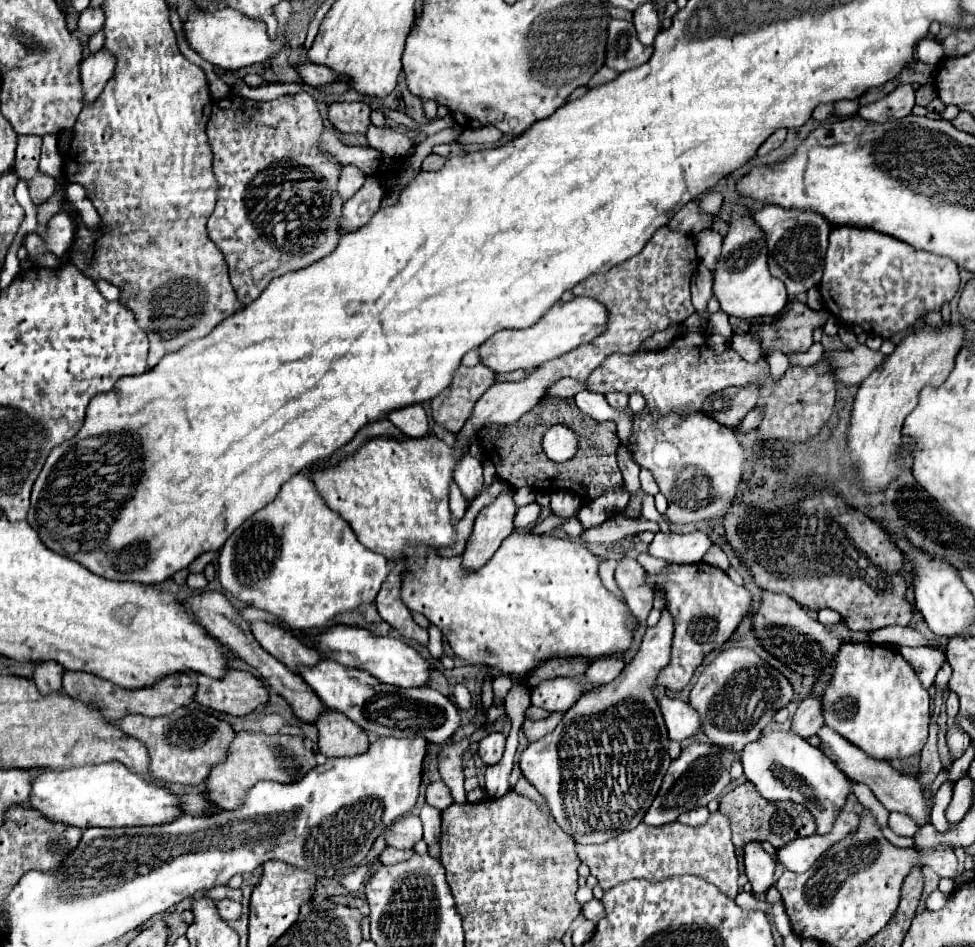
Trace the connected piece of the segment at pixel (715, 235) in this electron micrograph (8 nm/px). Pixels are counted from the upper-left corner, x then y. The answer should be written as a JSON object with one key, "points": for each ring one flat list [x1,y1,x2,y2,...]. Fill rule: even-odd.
{"points":[[704,229,696,235,696,251,700,257,700,263,712,269,716,265,716,259,720,257,722,249,722,235,714,229]]}

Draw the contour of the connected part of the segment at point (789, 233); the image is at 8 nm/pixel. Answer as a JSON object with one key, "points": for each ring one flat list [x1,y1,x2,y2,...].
{"points":[[766,205,764,209,754,213,754,219,766,235,770,273,784,281,790,299,794,299,800,293,806,293,810,287,816,287,822,279,824,255,832,225,826,223,822,215,816,211,784,209,780,205]]}

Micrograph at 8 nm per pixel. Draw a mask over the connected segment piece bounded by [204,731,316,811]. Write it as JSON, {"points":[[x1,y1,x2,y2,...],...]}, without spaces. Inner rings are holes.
{"points":[[240,731,236,733,234,741,226,749,224,763,212,767,204,791,208,793,208,799,216,803,220,809,236,809,240,805,240,799,248,787,254,783,268,779,276,783,296,783,300,781,310,769,316,767,314,751,304,745,302,737,296,735,266,735,266,733,248,733]]}

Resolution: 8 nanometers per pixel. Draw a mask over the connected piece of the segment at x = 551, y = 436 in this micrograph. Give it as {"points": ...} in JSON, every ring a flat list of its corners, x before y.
{"points":[[554,425,544,435,544,453,552,461,568,461,578,451,578,435,568,425]]}

